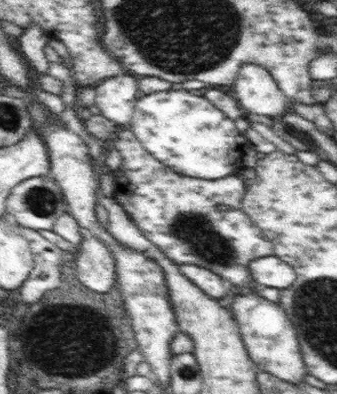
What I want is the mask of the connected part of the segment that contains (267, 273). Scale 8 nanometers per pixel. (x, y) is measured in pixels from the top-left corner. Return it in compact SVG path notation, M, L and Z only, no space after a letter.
M264 256L252 260L249 265L252 280L260 285L276 289L286 289L297 279L291 265L276 256Z

